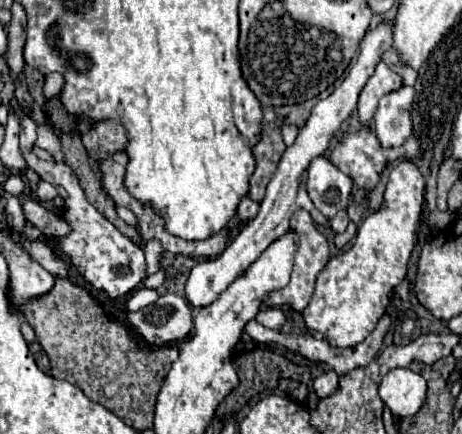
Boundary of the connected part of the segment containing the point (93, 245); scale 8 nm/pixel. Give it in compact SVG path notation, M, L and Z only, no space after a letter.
M29 117L21 119L21 153L25 157L27 169L33 169L41 181L51 183L53 187L57 187L59 195L65 199L65 221L71 225L71 233L67 237L63 237L59 241L61 251L71 259L71 265L77 267L77 271L95 287L95 289L103 289L109 297L121 297L127 291L131 291L133 287L137 287L145 275L145 255L143 249L137 247L135 243L131 243L127 237L123 237L113 223L109 223L87 199L83 189L77 183L77 177L73 175L73 171L63 163L55 163L55 161L43 161L35 155L35 121L31 121Z

